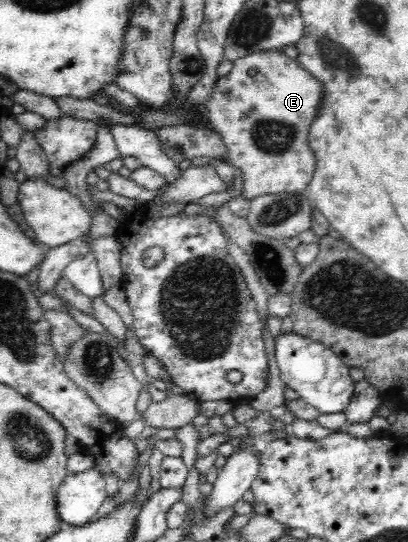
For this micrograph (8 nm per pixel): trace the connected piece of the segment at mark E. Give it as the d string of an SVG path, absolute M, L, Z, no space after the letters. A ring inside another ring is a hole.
M264 51L255 52L248 56L243 56L233 61L233 67L230 72L222 77L218 77L216 84L210 94L210 98L207 100L204 108L202 109L202 116L205 117L206 124L210 129L213 129L223 138L226 148L229 152L229 162L236 168L242 170L241 176L243 177L243 184L238 196L244 197L248 200L258 198L265 194L276 194L281 192L289 193L304 193L308 183L312 178L312 172L314 172L314 153L310 151L310 145L308 145L308 128L310 128L310 122L314 120L316 112L318 112L318 100L322 98L322 85L308 73L308 71L302 69L296 59L290 59L284 52L280 51ZM250 68L256 68L258 71L254 76L250 75Z

